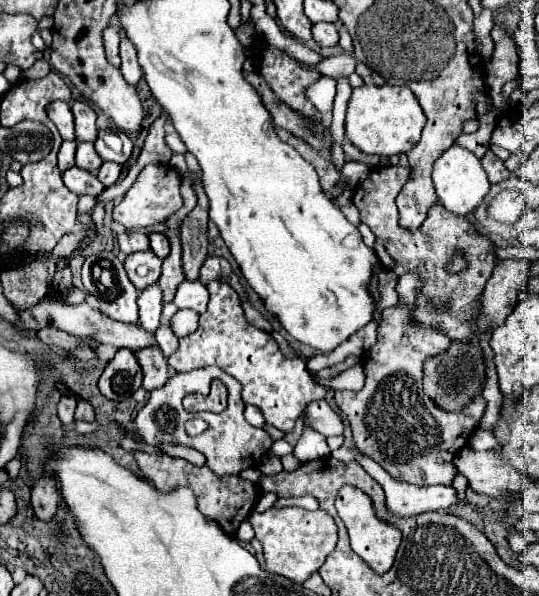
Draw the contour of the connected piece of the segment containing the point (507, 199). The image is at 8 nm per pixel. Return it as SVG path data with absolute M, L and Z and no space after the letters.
M502 191L488 205L488 217L500 223L516 223L520 219L520 191Z

